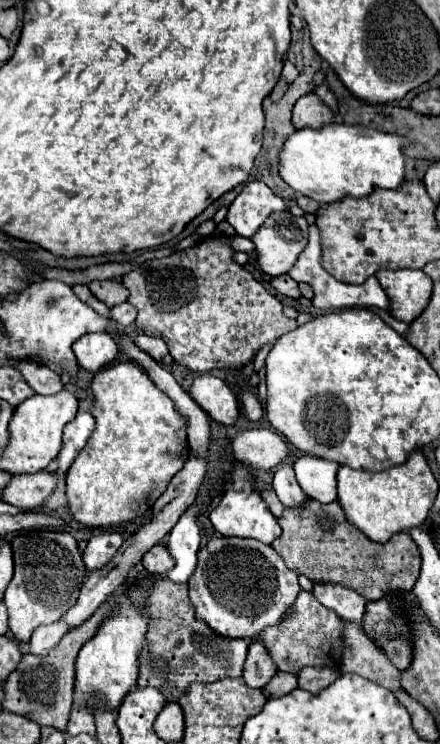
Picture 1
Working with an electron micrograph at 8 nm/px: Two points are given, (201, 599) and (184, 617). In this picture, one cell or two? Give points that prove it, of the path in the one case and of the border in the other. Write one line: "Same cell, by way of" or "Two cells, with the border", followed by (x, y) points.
Two cells, with the border (187, 584), (189, 599), (199, 621), (205, 622), (205, 625), (208, 625), (220, 636), (231, 639), (253, 640)

